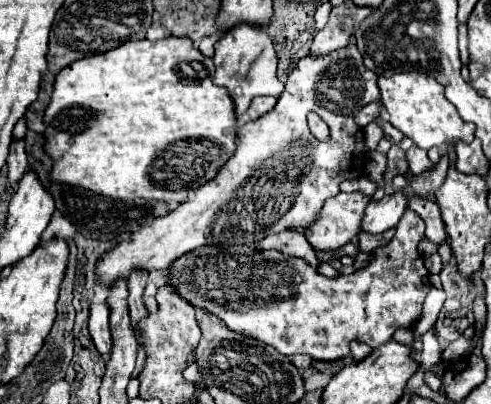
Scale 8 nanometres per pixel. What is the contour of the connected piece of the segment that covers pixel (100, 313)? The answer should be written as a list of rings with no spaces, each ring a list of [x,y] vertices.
[[[92,304],[90,306],[90,336],[94,340],[94,346],[100,354],[110,354],[112,350],[112,338],[110,338],[110,326],[108,326],[110,310],[106,304]]]

